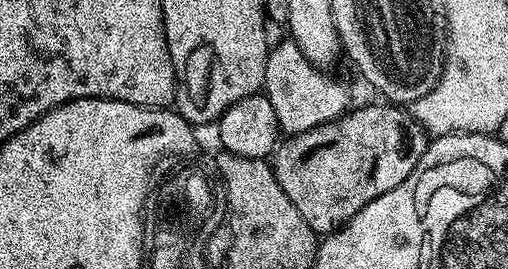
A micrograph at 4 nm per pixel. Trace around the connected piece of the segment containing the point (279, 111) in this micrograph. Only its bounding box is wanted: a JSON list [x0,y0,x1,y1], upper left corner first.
[262,40,349,135]

